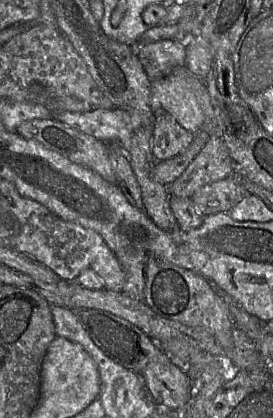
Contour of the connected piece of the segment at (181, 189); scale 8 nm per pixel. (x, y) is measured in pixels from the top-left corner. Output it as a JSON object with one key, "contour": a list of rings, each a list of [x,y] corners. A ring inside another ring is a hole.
{"contour":[[[212,135],[185,171],[171,184],[165,186],[169,195],[191,198],[203,185],[226,178],[232,173],[233,161],[227,147],[219,136]]]}

